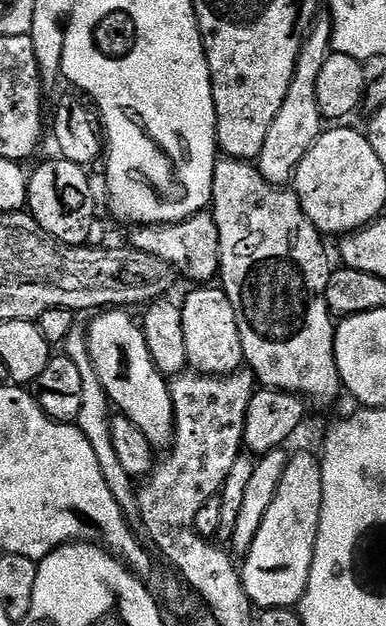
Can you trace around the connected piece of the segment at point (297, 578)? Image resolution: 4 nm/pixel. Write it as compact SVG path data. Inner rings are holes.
M291 453L284 468L284 480L280 480L280 488L276 488L276 500L272 500L252 548L244 555L246 563L240 566L242 586L255 607L271 610L277 606L294 608L301 603L312 572L323 500L324 480L319 455Z

